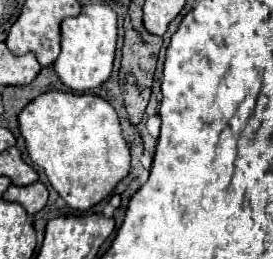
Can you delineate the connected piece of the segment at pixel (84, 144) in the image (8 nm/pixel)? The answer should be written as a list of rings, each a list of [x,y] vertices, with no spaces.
[[[44,92],[36,100],[32,100],[20,114],[20,132],[26,140],[26,148],[30,160],[44,168],[52,188],[66,200],[66,204],[74,210],[86,212],[98,202],[102,202],[120,180],[130,174],[130,146],[122,136],[120,120],[116,110],[102,100],[100,96],[92,94],[70,94],[70,92]]]

